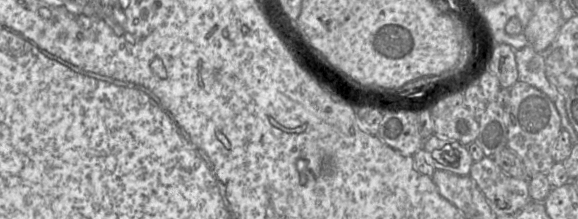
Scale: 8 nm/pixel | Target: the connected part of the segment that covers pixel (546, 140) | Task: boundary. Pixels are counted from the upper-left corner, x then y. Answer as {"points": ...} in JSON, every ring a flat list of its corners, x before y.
{"points":[[517,81,509,89,507,148,515,152,530,178,533,175,547,173,555,163,552,157,553,144,562,128,561,117,553,101,537,88]]}

